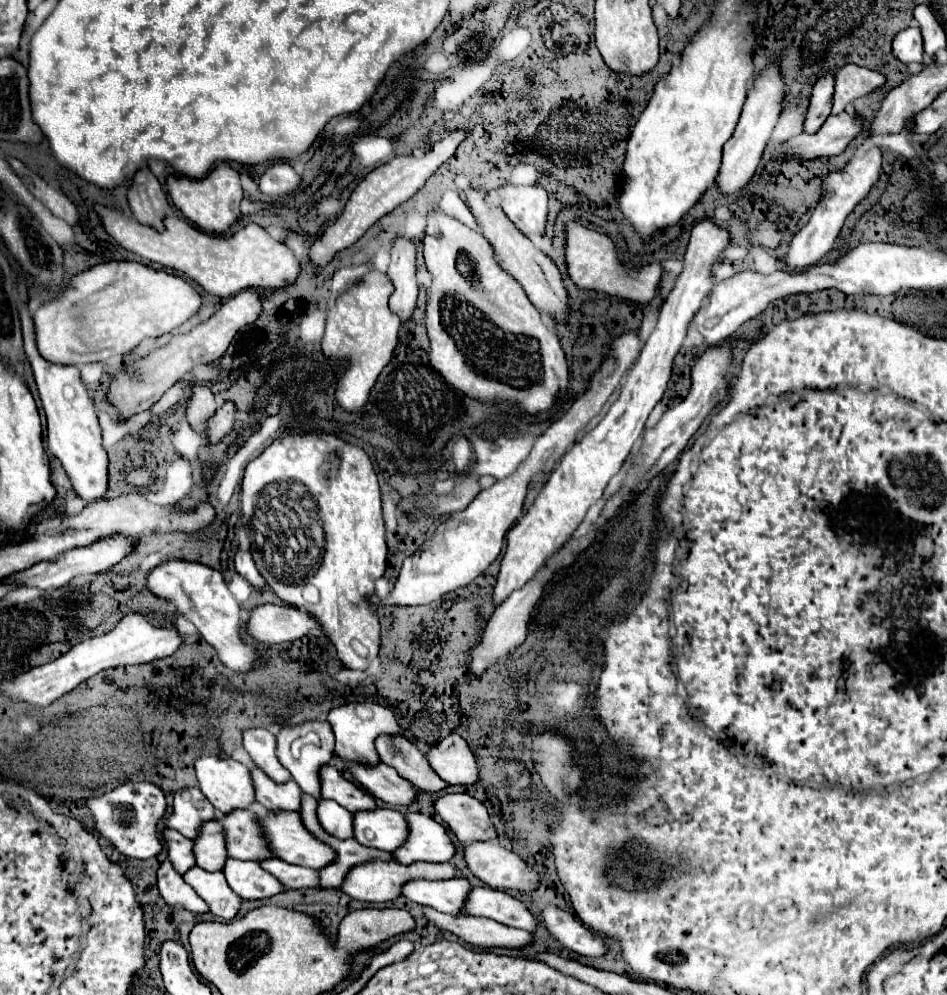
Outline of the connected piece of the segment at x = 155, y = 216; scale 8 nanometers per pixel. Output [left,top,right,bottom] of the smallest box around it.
[127,172,169,230]

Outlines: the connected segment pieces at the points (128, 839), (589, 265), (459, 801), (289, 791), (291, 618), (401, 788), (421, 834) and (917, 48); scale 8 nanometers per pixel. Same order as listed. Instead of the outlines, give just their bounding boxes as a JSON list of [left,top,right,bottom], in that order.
[[87,782,167,860],[565,222,661,304],[435,794,497,844],[251,766,301,812],[247,604,321,644],[349,764,419,806],[395,812,457,864],[893,28,923,62]]

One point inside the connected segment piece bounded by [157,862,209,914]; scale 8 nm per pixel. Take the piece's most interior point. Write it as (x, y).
(175, 891)

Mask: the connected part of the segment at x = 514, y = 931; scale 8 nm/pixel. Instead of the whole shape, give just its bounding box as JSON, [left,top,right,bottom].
[425,908,533,950]

